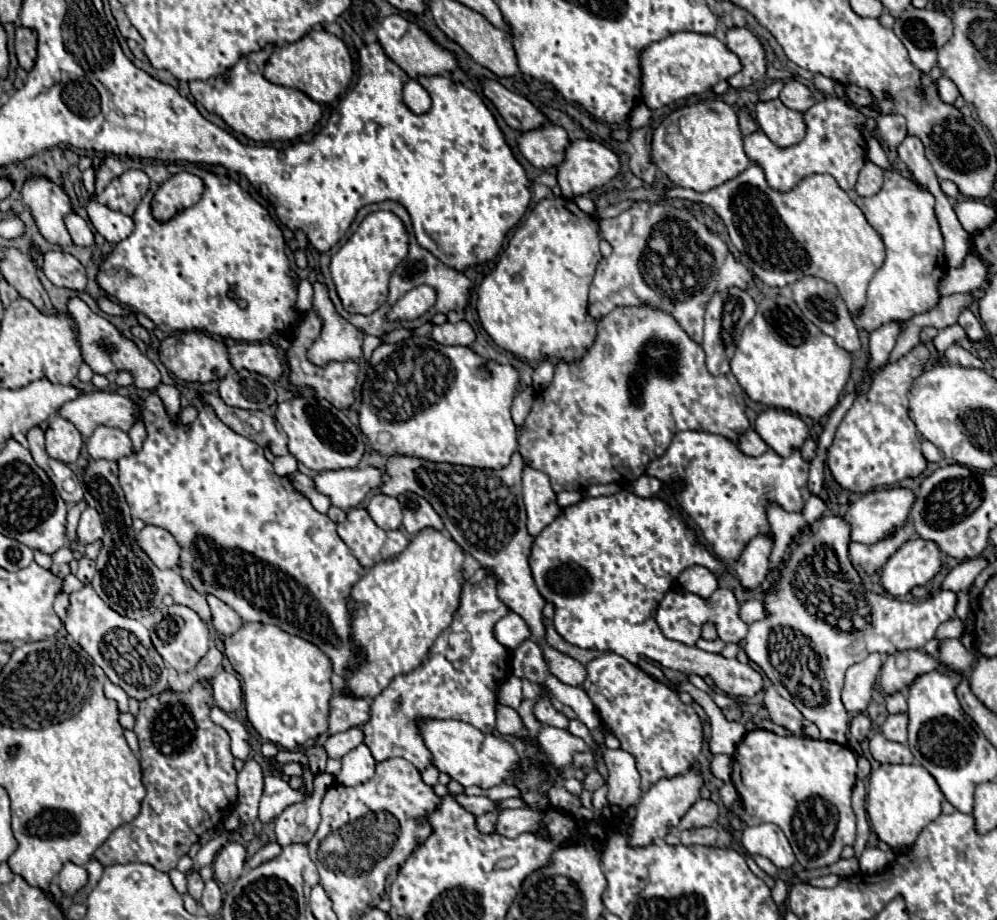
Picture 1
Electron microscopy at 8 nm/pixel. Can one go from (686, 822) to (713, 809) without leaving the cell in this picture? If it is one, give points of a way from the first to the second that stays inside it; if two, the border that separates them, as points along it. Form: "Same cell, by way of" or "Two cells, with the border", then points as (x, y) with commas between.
Same cell, by way of (694, 816)

